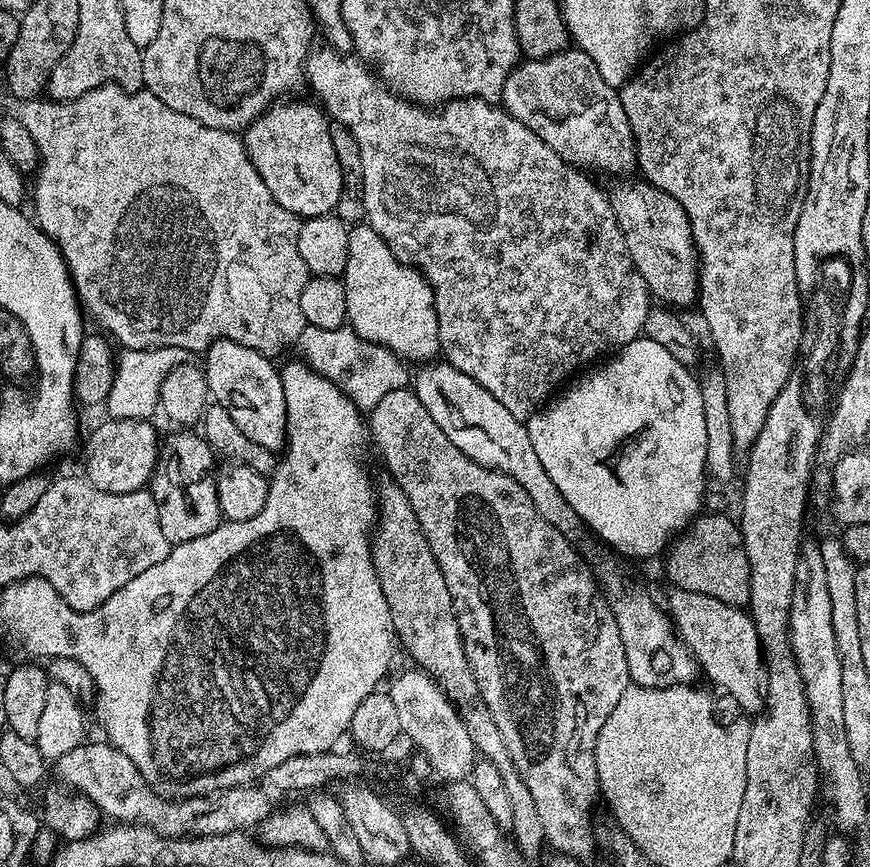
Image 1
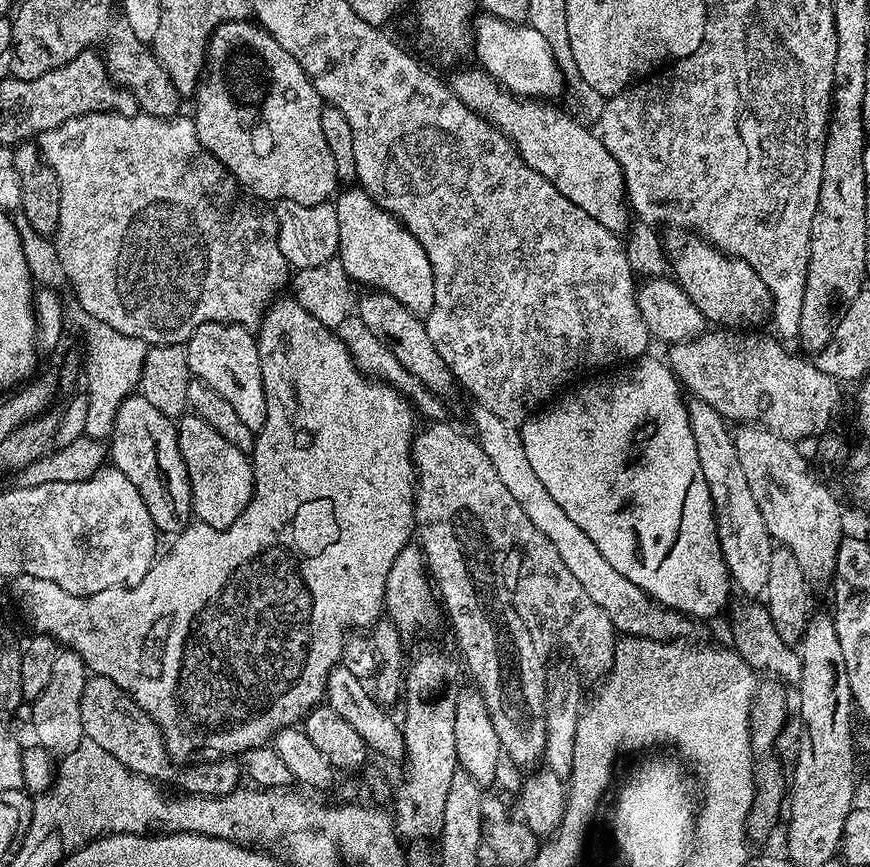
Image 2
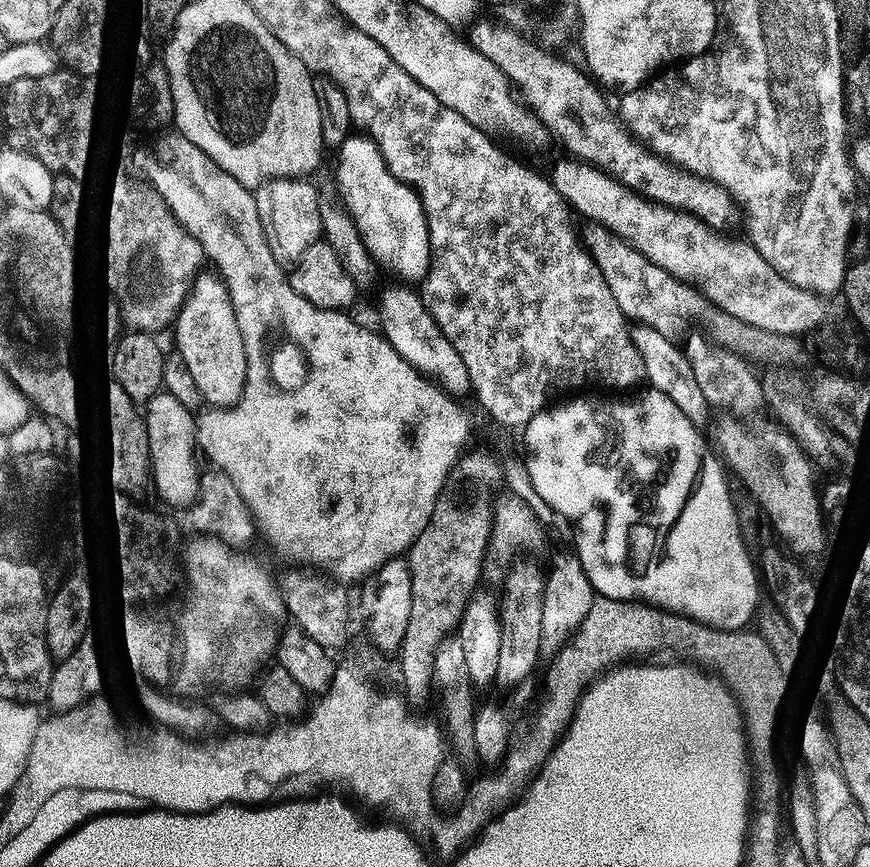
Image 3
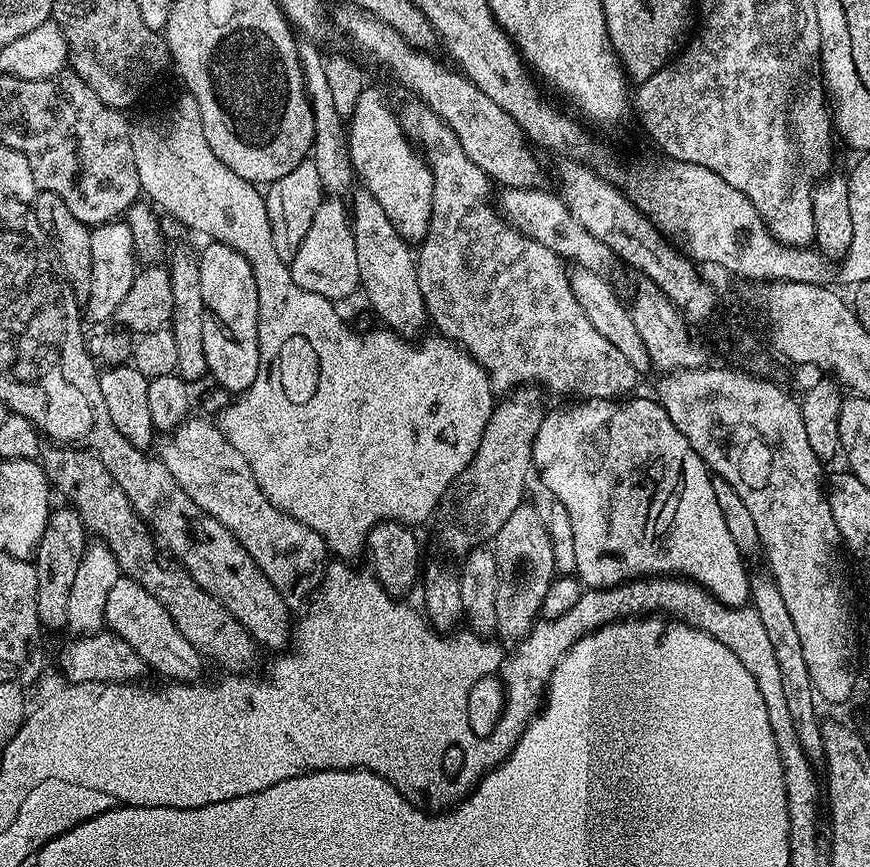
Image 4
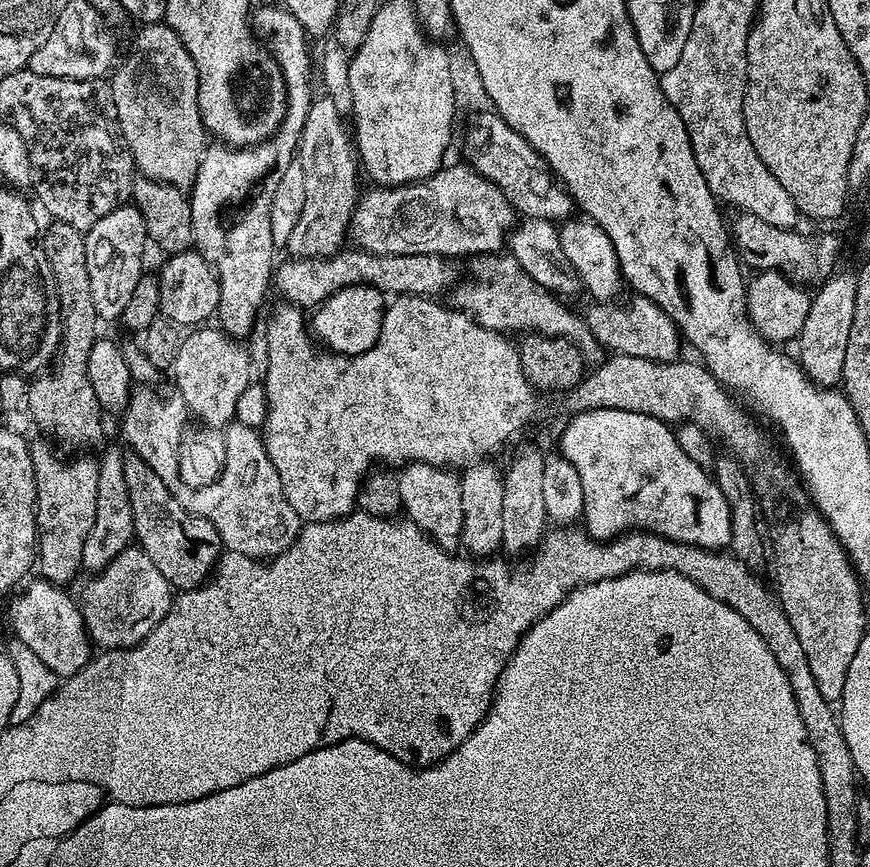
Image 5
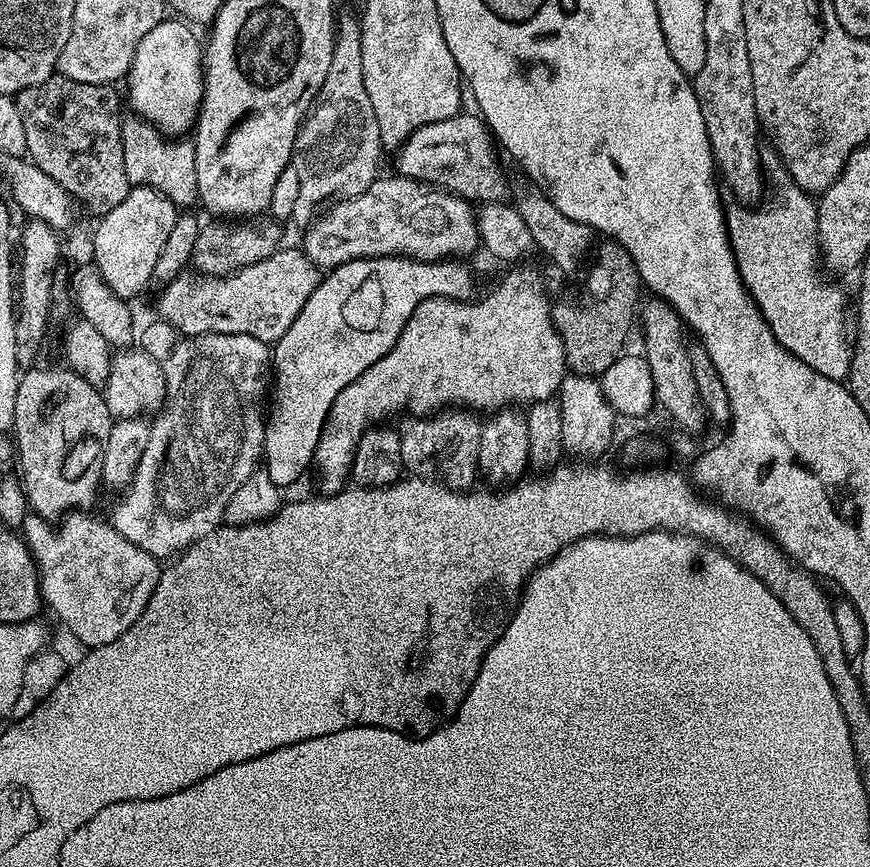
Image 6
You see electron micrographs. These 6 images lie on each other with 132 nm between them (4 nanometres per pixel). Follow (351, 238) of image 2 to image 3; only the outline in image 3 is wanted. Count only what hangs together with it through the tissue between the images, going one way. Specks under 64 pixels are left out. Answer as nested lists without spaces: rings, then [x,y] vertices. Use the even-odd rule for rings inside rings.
[[[349,135],[340,144],[338,155],[340,165],[336,168],[334,184],[339,191],[339,199],[361,234],[366,250],[381,269],[397,272],[401,281],[423,281],[432,265],[432,247],[428,241],[428,223],[420,197],[409,184],[390,174],[378,146],[367,135]]]

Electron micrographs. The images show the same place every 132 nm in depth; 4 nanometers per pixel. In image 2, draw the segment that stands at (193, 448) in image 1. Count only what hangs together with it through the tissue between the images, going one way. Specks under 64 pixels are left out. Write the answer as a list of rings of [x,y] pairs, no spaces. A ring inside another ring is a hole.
[[[133,394],[124,399],[118,408],[112,433],[108,437],[111,463],[138,486],[160,534],[179,534],[193,519],[191,482],[180,452],[177,427],[171,422],[171,417],[159,412],[141,394]]]

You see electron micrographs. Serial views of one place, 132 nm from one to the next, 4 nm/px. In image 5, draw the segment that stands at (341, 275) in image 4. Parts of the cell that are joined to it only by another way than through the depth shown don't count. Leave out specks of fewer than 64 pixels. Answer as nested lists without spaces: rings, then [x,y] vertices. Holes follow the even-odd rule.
[[[320,106],[313,107],[302,137],[303,147],[312,148],[302,156],[306,170],[306,206],[302,206],[302,214],[287,242],[297,257],[330,257],[341,251],[345,247],[344,239],[349,239],[352,218],[359,204],[360,168],[353,133],[335,109],[327,111],[324,113]]]

